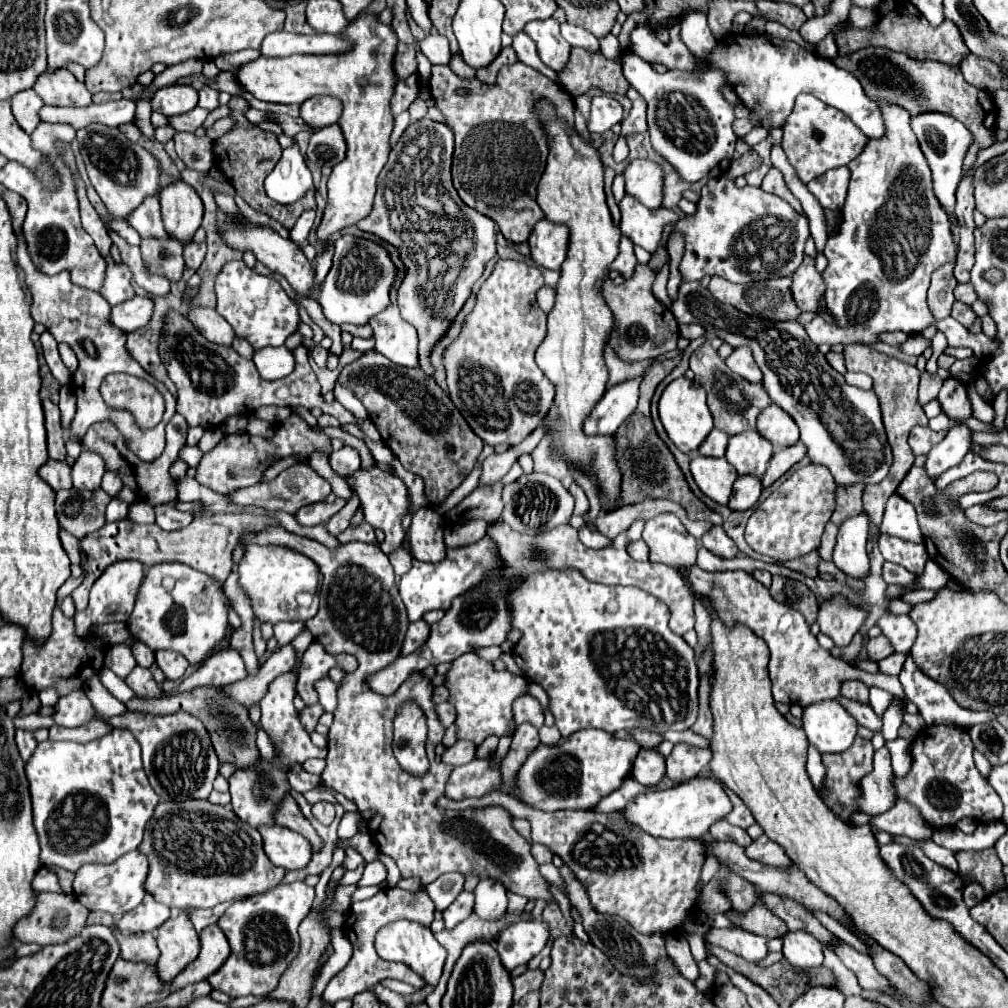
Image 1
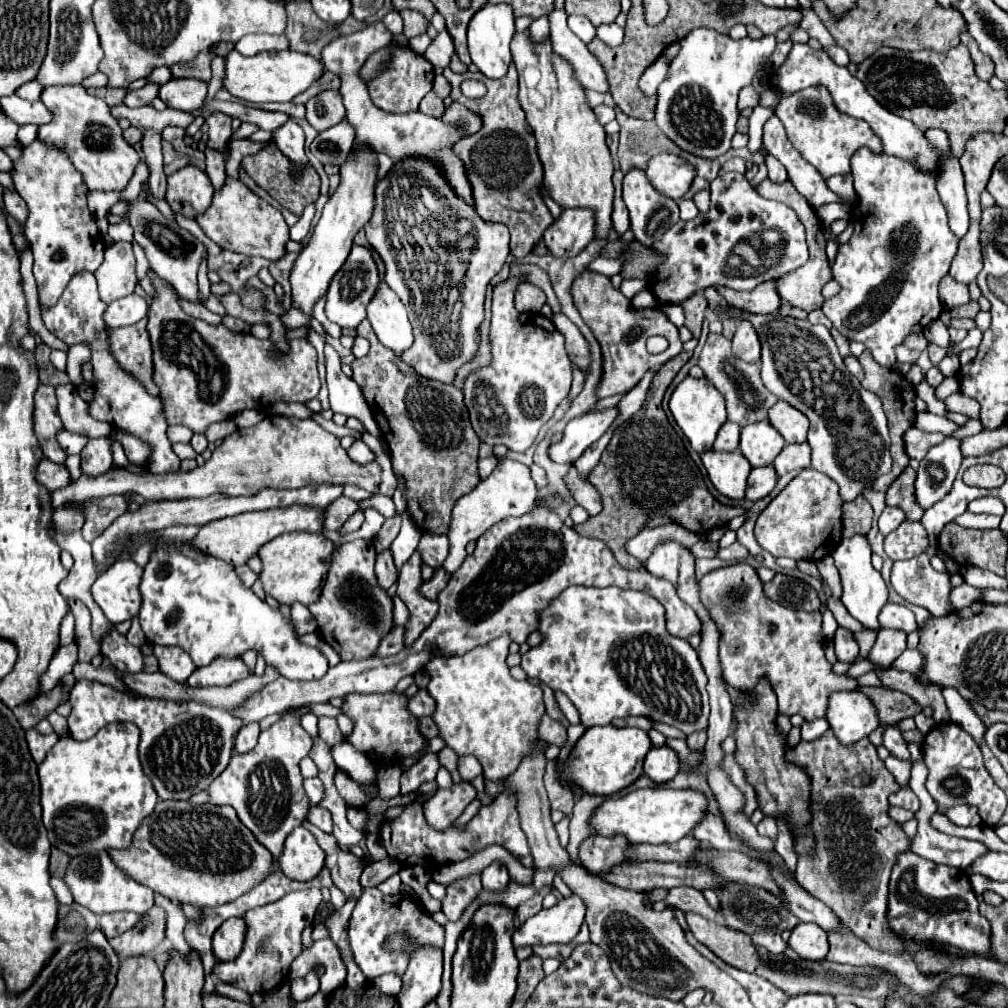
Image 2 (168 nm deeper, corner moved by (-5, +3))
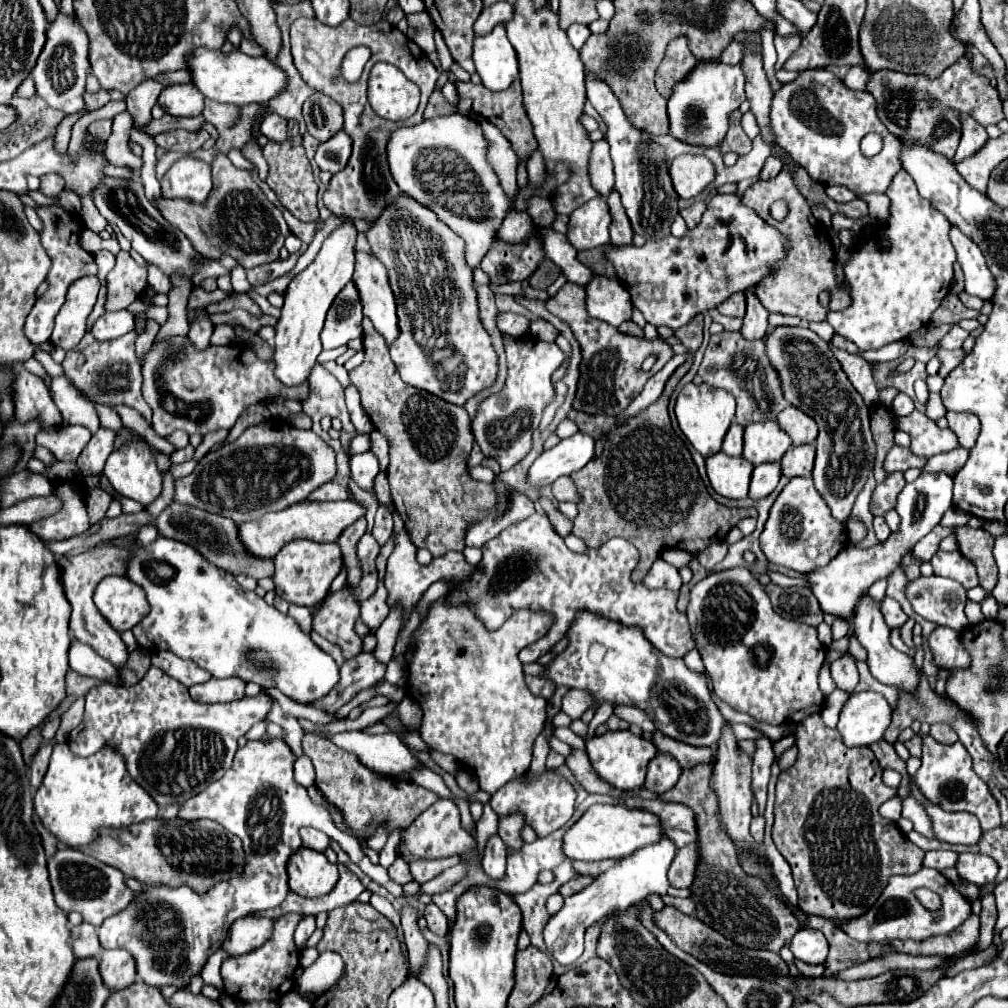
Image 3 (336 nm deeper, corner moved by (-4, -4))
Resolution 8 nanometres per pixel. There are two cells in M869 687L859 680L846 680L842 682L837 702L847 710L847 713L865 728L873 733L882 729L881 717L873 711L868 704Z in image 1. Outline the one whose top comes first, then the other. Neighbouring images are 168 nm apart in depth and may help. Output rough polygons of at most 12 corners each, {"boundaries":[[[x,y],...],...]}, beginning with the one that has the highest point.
{"boundaries":[[[846,680],[840,695],[868,703],[869,687],[859,680]],[[843,695],[836,699],[847,713],[873,733],[882,729],[881,717],[870,704]]]}

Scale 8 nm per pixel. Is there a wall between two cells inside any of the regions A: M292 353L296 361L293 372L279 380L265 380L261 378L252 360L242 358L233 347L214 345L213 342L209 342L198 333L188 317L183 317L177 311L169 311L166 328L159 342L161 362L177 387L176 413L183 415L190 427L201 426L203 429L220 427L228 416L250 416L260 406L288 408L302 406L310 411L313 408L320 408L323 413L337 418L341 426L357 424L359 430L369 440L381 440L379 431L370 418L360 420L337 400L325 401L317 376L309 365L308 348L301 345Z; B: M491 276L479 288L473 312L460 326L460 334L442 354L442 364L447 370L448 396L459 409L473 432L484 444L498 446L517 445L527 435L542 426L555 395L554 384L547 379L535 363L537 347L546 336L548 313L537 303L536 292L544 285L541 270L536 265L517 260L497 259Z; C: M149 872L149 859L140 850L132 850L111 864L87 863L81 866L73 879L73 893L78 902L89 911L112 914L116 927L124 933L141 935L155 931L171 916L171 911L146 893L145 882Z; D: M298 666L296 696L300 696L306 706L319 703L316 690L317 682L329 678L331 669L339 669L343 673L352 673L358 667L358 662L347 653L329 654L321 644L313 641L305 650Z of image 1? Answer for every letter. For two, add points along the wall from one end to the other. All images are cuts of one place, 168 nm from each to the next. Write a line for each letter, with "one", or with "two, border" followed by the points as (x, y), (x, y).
A: one
B: one
C: two, border (146, 893), (133, 909), (116, 919)
D: one

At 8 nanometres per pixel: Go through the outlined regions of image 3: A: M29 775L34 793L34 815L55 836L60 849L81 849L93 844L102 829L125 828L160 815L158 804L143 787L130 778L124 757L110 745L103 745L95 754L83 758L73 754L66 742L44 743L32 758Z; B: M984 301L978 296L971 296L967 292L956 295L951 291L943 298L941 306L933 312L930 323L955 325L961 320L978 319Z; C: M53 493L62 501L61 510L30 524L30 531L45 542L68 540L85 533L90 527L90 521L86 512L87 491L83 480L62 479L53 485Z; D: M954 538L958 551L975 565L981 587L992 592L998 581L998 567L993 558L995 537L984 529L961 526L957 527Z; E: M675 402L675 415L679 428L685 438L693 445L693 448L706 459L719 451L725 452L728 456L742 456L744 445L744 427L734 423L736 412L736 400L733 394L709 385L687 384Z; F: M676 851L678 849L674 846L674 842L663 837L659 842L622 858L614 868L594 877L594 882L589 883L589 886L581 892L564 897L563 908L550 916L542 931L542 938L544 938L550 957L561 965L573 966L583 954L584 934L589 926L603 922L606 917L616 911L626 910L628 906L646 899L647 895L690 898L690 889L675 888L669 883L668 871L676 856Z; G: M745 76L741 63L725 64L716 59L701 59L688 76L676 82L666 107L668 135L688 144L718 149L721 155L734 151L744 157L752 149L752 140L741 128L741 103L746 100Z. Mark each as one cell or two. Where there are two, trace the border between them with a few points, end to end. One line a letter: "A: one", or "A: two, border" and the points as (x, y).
A: two, border (54, 743), (46, 771), (40, 784), (33, 790)
B: two, border (958, 295), (957, 297), (967, 307), (978, 311)
C: one
D: one
E: two, border (733, 423), (724, 433), (721, 442), (722, 450)
F: one
G: two, border (738, 109), (735, 109), (729, 115), (728, 129), (718, 149)

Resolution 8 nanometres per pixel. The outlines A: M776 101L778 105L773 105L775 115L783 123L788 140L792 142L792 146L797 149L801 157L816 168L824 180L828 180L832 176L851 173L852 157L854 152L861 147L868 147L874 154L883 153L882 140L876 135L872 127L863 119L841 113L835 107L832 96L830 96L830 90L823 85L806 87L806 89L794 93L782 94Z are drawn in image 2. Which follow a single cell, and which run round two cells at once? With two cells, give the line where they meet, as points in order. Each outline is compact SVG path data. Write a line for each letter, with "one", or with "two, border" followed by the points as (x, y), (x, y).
A: one

